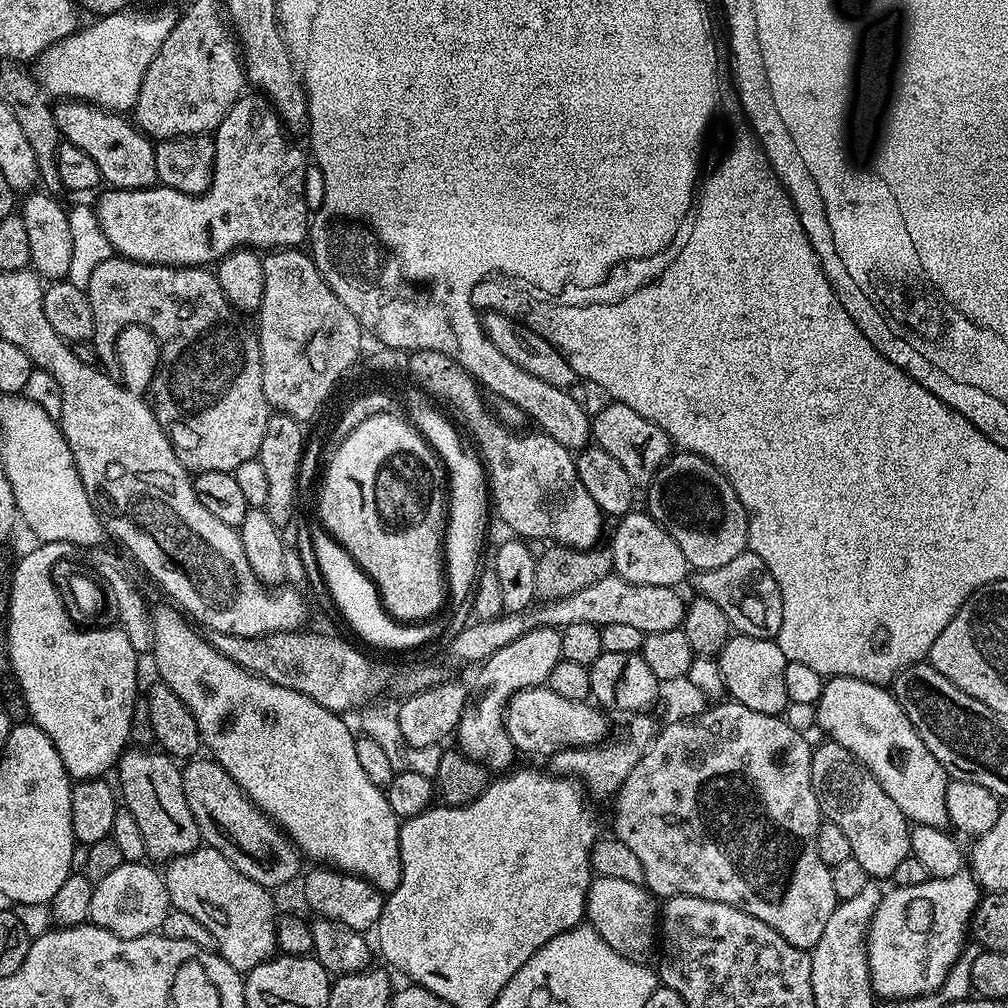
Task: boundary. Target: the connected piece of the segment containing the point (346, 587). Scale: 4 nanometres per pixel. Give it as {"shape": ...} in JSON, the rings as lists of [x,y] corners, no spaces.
{"shape":[[[323,523],[316,525],[308,532],[308,540],[312,543],[312,556],[316,559],[316,568],[332,595],[338,611],[344,615],[344,620],[365,640],[376,648],[396,648],[399,644],[428,644],[440,632],[439,619],[432,618],[427,622],[401,622],[384,608],[380,601],[374,582],[364,569],[354,562],[354,558],[341,544],[328,533]]]}

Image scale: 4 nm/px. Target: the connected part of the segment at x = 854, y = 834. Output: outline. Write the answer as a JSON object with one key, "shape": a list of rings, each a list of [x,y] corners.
{"shape":[[[830,738],[813,747],[810,778],[821,817],[844,831],[850,841],[852,856],[861,864],[862,870],[866,870],[868,877],[876,882],[891,878],[902,858],[910,854],[912,828],[904,817],[902,805],[882,790],[874,774],[870,774],[861,760],[856,760],[850,750],[838,746],[838,742]]]}

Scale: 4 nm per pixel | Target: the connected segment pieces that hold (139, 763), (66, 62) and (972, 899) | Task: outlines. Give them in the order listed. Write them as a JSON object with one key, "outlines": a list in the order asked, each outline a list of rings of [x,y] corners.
{"outlines":[[[[146,748],[127,749],[117,761],[118,792],[123,807],[138,821],[146,841],[147,859],[167,862],[201,847],[198,822],[190,814],[186,793],[182,791],[181,767],[167,753]]],[[[160,8],[157,12],[132,11],[101,16],[95,21],[97,24],[77,28],[73,36],[59,40],[35,61],[34,75],[49,97],[82,100],[121,114],[135,109],[146,70],[150,70],[150,62],[154,62],[162,42],[174,30],[178,12],[172,8]]],[[[966,868],[950,878],[930,878],[917,886],[893,887],[890,890],[881,897],[868,928],[867,956],[873,993],[879,999],[890,998],[895,1002],[936,992],[944,984],[954,962],[965,951],[964,942],[968,940],[972,914],[982,898],[982,890],[975,876]]]]}

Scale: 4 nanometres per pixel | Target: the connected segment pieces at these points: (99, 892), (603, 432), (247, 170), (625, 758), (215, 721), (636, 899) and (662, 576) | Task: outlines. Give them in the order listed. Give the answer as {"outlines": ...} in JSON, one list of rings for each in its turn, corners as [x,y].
{"outlines":[[[[148,862],[125,863],[107,878],[95,881],[92,885],[88,920],[99,928],[110,930],[110,934],[118,934],[118,938],[142,938],[159,933],[172,903],[163,875],[151,867],[155,868]]],[[[608,402],[608,405],[592,416],[592,440],[594,444],[611,455],[626,470],[636,486],[648,486],[670,456],[674,452],[674,445],[658,425],[650,422],[650,418],[642,418],[638,410],[630,410],[630,406]]],[[[229,114],[222,118],[222,122],[217,126],[214,139],[216,142],[216,165],[212,175],[212,184],[208,191],[200,196],[182,194],[173,188],[163,186],[153,186],[150,188],[112,188],[94,204],[96,217],[102,226],[102,232],[106,238],[110,238],[110,246],[113,253],[125,256],[128,260],[137,260],[143,264],[175,264],[178,268],[198,268],[201,266],[212,266],[220,261],[223,256],[229,256],[236,248],[251,248],[253,250],[275,250],[277,248],[295,248],[303,245],[310,236],[310,208],[308,212],[308,200],[304,197],[304,175],[310,168],[310,160],[304,152],[291,140],[279,115],[272,116],[236,116]]],[[[636,714],[631,717],[628,724],[628,733],[621,740],[605,739],[599,746],[587,748],[567,748],[556,752],[550,757],[550,768],[555,775],[575,778],[582,782],[585,789],[590,790],[596,796],[615,797],[616,792],[622,786],[622,782],[638,766],[638,762],[644,757],[653,743],[658,731],[658,724],[648,717],[648,714]]],[[[175,607],[172,608],[151,609],[150,656],[156,659],[156,672],[160,675],[157,677],[170,686],[170,690],[182,698],[186,710],[194,714],[203,747],[212,751],[209,752],[211,759],[220,764],[234,782],[238,782],[240,789],[280,827],[307,859],[309,856],[317,865],[361,876],[379,892],[393,892],[400,884],[402,874],[401,821],[394,810],[390,810],[385,789],[374,786],[362,771],[354,750],[354,732],[340,721],[343,719],[337,713],[326,706],[318,706],[318,702],[306,698],[306,694],[286,690],[284,686],[250,674],[242,666],[230,662],[230,658],[223,656],[203,635],[199,636],[195,632],[197,629]]],[[[597,875],[588,887],[584,911],[590,927],[622,958],[630,958],[635,964],[648,964],[651,956],[653,959],[658,944],[658,904],[647,887]]],[[[631,510],[619,517],[616,533],[612,536],[610,551],[615,575],[626,578],[638,586],[666,586],[676,588],[687,581],[690,567],[681,547],[678,546],[667,529],[647,511]]]]}

